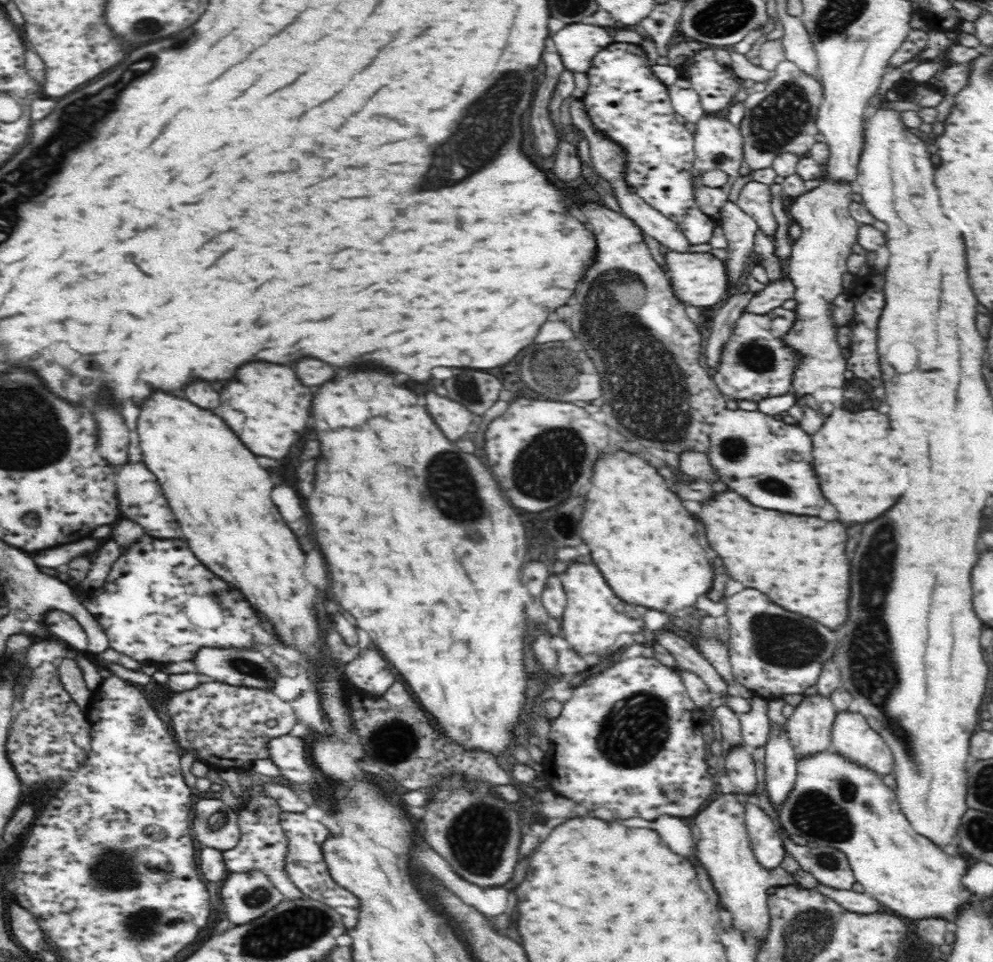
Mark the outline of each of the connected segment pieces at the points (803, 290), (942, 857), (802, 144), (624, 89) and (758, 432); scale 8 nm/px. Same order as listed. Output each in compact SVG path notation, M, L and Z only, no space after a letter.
M842 181L822 182L820 188L796 197L796 201L790 206L788 212L794 222L801 226L802 231L800 238L793 242L789 265L785 270L787 278L795 286L793 299L797 302L796 311L800 313L800 316L792 324L792 329L782 338L784 345L788 346L788 349L796 349L800 353L800 359L802 359L799 366L796 366L794 382L792 382L792 395L794 395L795 400L803 398L806 392L812 392L818 386L842 386L845 381L844 371L847 363L841 351L843 348L836 340L838 325L834 322L832 313L834 299L844 290L842 278L844 278L848 269L846 260L853 253L852 246L857 243L860 227L860 224L848 210L850 194L852 194L850 184L842 184Z
M831 748L820 753L806 754L797 758L797 776L794 788L783 804L777 808L781 826L788 834L806 838L816 846L836 847L844 851L856 882L864 886L865 892L878 903L892 908L892 911L908 918L945 918L952 916L970 904L972 893L963 885L963 876L968 870L966 860L948 858L942 847L936 848L929 838L911 829L908 819L902 813L896 800L895 790L880 778L872 778L868 770L856 770L856 766L844 766Z
M788 59L780 61L775 72L776 78L786 78L790 82L790 116L756 116L755 112L767 113L767 98L759 107L755 107L752 113L743 116L739 123L744 143L743 164L752 171L770 168L779 154L792 153L801 157L806 156L812 145L817 142L816 134L819 133L819 129L816 117L823 101L821 84Z
M614 42L596 54L586 73L590 87L582 98L585 109L592 125L624 149L625 182L652 208L676 222L690 244L708 242L715 224L697 208L693 194L694 135L676 120L668 87L652 72L644 49Z
M736 408L722 410L720 418L712 426L711 448L706 454L719 480L736 494L744 494L744 498L754 502L754 506L802 516L818 516L818 510L826 504L824 494L820 494L820 484L812 464L806 458L794 462L789 457L798 452L794 444L812 446L812 440L795 424L776 420L758 409Z

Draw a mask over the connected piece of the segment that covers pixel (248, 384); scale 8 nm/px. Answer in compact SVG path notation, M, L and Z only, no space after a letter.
M256 362L252 366L242 366L238 378L220 392L222 402L216 414L224 418L256 456L284 460L306 434L308 398L312 398L312 388L304 386L290 366Z

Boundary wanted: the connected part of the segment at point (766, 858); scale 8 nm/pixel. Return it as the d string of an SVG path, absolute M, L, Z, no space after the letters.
M745 802L745 825L753 854L764 869L776 869L784 858L784 843L774 821L755 802Z

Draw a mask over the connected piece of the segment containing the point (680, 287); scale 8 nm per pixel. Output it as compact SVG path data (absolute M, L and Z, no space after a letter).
M668 250L664 257L665 264L660 265L660 267L670 281L672 293L684 305L710 307L718 304L724 298L724 292L728 290L728 274L724 272L724 262L720 262L711 253Z

